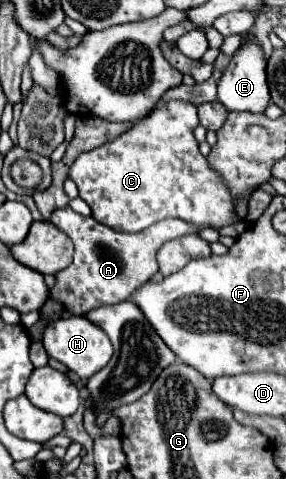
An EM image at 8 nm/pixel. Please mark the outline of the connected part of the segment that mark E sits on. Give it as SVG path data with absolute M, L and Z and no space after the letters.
M244 35L240 47L232 55L222 79L218 81L218 99L228 111L250 111L250 113L264 113L266 105L270 103L268 83L266 83L266 57L262 45L256 41L254 35Z

